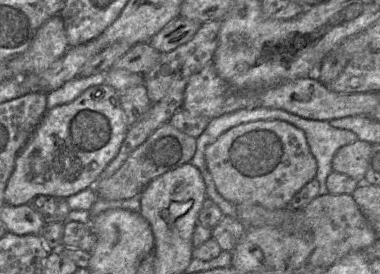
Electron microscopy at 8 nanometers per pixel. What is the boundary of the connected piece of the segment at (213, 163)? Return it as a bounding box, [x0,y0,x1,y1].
[205,120,317,209]

